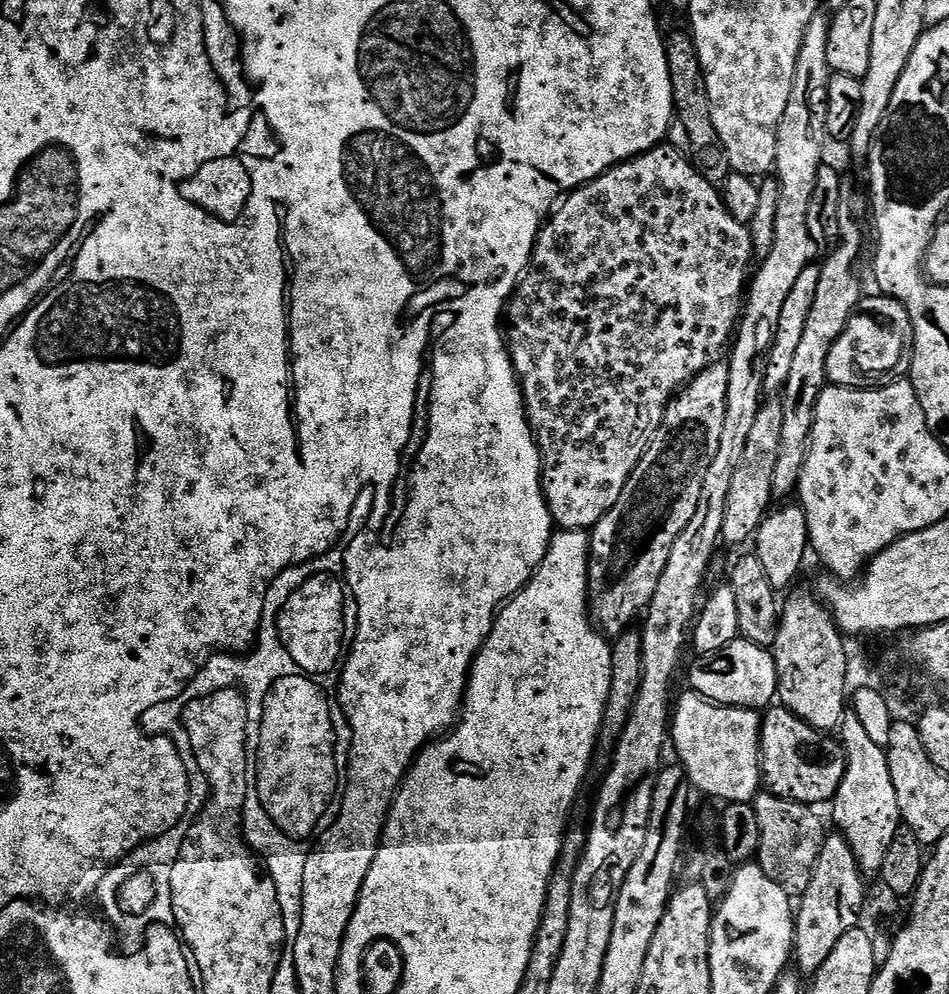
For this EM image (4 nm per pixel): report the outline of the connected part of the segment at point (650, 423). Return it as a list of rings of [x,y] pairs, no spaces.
[[[662,143],[657,148],[651,148],[641,156],[635,156],[633,160],[623,160],[610,170],[603,172],[598,178],[594,178],[589,184],[584,184],[580,188],[575,188],[573,192],[567,193],[563,197],[562,203],[551,213],[550,219],[540,229],[540,237],[536,240],[536,249],[532,251],[532,263],[529,264],[527,272],[524,273],[510,303],[506,308],[506,343],[508,352],[512,356],[512,364],[516,367],[516,376],[520,380],[520,390],[524,394],[524,411],[528,418],[528,425],[532,427],[532,435],[536,438],[536,444],[540,448],[540,476],[544,480],[544,497],[548,503],[548,509],[552,515],[552,523],[560,530],[591,530],[596,527],[596,523],[611,510],[622,498],[622,490],[626,482],[632,477],[632,472],[638,466],[640,459],[644,457],[645,450],[656,437],[656,432],[660,429],[660,423],[664,421],[664,409],[668,407],[673,395],[680,391],[684,385],[689,384],[709,364],[717,363],[716,351],[720,347],[727,345],[733,339],[742,315],[742,301],[746,296],[746,285],[750,280],[750,270],[748,263],[754,260],[752,251],[752,233],[745,225],[739,224],[737,220],[726,210],[723,195],[718,191],[717,185],[706,182],[702,174],[698,174],[696,167],[692,165],[691,159],[685,153],[680,152],[670,143]]]

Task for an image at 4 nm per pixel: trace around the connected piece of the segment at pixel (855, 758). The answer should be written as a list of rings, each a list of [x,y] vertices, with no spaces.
[[[849,711],[838,729],[838,739],[848,756],[846,774],[842,786],[838,786],[830,801],[832,820],[837,824],[839,835],[854,850],[854,858],[865,874],[879,873],[882,862],[886,862],[886,850],[894,842],[894,834],[902,826],[898,810],[898,794],[894,794],[894,781],[890,779],[888,753],[866,735],[856,711]]]

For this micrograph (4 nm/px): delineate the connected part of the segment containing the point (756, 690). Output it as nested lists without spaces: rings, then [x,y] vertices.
[[[737,638],[709,656],[700,656],[688,672],[691,691],[712,704],[724,704],[728,708],[755,708],[764,710],[777,699],[778,674],[776,663],[769,649],[754,642]]]

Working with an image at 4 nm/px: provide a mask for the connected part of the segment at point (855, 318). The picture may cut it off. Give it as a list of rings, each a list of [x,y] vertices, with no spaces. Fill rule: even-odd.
[[[883,294],[865,295],[853,312],[842,338],[834,342],[830,350],[830,359],[826,362],[826,374],[829,385],[837,388],[884,388],[887,384],[905,379],[912,371],[914,358],[914,326],[910,314],[899,300]]]

